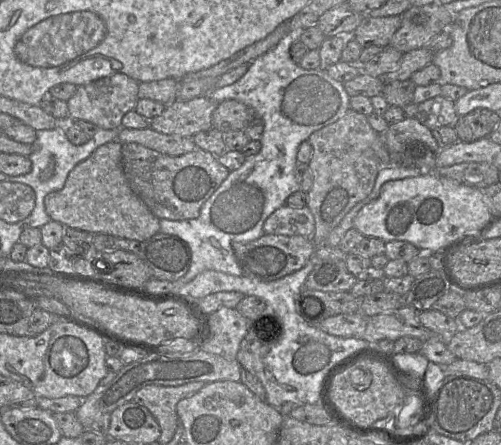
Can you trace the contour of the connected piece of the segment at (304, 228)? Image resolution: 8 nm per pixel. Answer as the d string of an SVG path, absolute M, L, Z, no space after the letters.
M284 205L275 210L263 225L264 234L311 238L315 231L314 217L309 208Z

